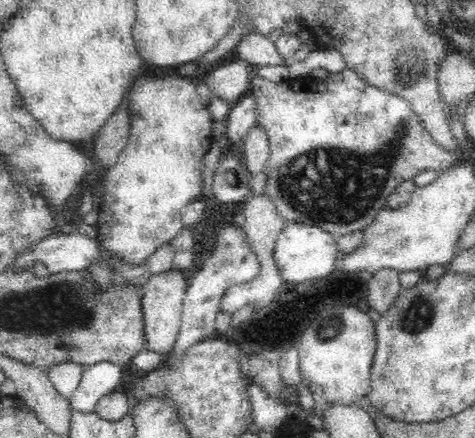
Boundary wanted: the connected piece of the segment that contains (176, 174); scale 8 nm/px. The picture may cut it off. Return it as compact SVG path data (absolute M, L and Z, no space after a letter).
M154 72L140 74L132 84L130 94L124 100L130 116L130 138L126 148L120 154L120 160L108 168L104 174L104 198L100 202L98 218L98 236L96 242L104 250L104 256L114 254L122 262L134 266L144 264L158 248L170 244L178 232L184 228L182 210L186 204L196 202L202 196L202 172L204 158L212 144L212 116L208 104L196 94L194 82L182 76L158 76Z

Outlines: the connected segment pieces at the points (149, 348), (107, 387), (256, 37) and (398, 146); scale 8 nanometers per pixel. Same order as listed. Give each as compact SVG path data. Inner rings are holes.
M170 270L164 274L156 274L150 276L148 282L140 288L140 296L142 296L142 316L144 316L144 340L146 340L146 352L154 352L154 354L162 354L166 356L178 336L180 336L180 328L182 328L182 312L184 312L184 298L186 298L186 280L184 274L180 270Z
M92 364L84 368L84 378L72 396L72 410L92 414L98 410L104 396L114 394L122 386L122 368L118 364Z
M244 34L234 50L236 50L236 58L248 62L252 70L260 66L280 66L280 62L284 60L278 54L276 44L272 44L262 34Z
M354 70L330 74L326 80L306 76L280 84L266 82L254 74L250 84L256 102L254 126L264 128L270 142L264 190L286 224L302 222L318 226L338 238L350 236L352 232L366 232L374 218L378 218L378 212L388 206L390 194L402 182L414 180L424 170L448 172L458 160L444 146L436 146L436 140L424 128L422 118L412 110L408 100L366 84Z

